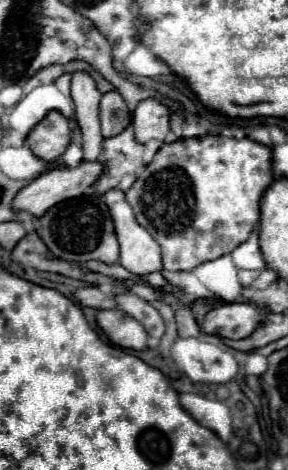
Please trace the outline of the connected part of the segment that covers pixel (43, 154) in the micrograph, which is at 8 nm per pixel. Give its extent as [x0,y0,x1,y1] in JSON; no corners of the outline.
[27,111,69,161]

